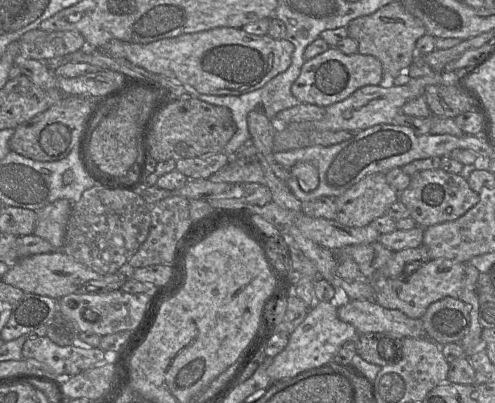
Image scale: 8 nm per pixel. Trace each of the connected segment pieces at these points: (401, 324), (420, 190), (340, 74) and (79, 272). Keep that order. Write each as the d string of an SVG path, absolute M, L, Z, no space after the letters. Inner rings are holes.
M341 298L336 303L339 319L353 325L358 334L382 332L411 338L427 337L422 319L412 319L399 310L384 308L375 300Z
M443 169L423 170L411 176L409 186L399 194L399 199L409 210L410 217L422 228L454 221L479 202L479 193L473 191L465 178Z
M330 47L303 64L299 77L292 84L291 91L299 102L326 108L345 100L361 87L380 85L383 79L382 64L376 57L359 52L346 55L337 47Z
M61 249L19 259L10 266L1 280L6 284L21 289L24 293L34 293L59 300L66 295L78 292L87 282L100 280L103 277L103 275L65 254Z

